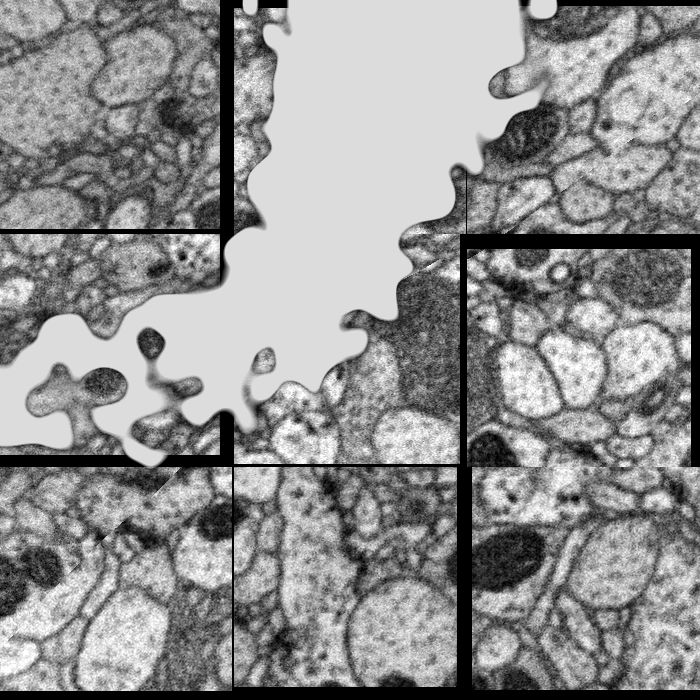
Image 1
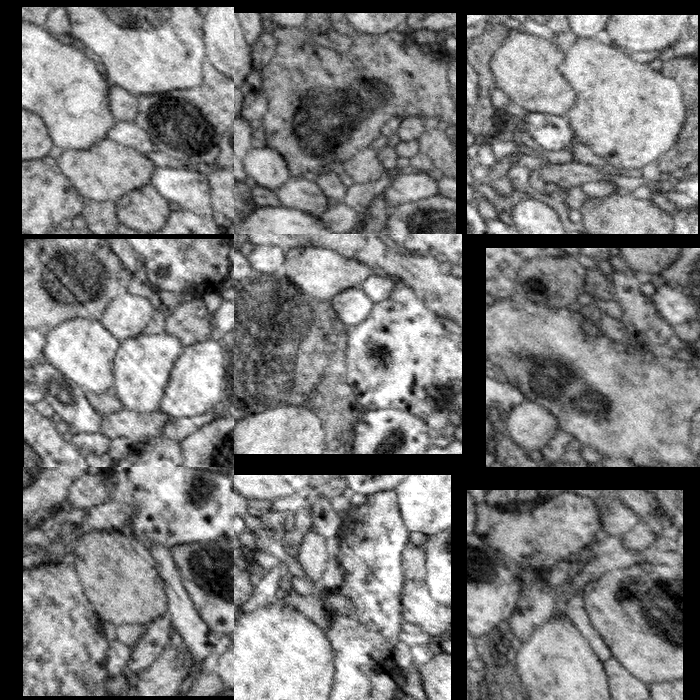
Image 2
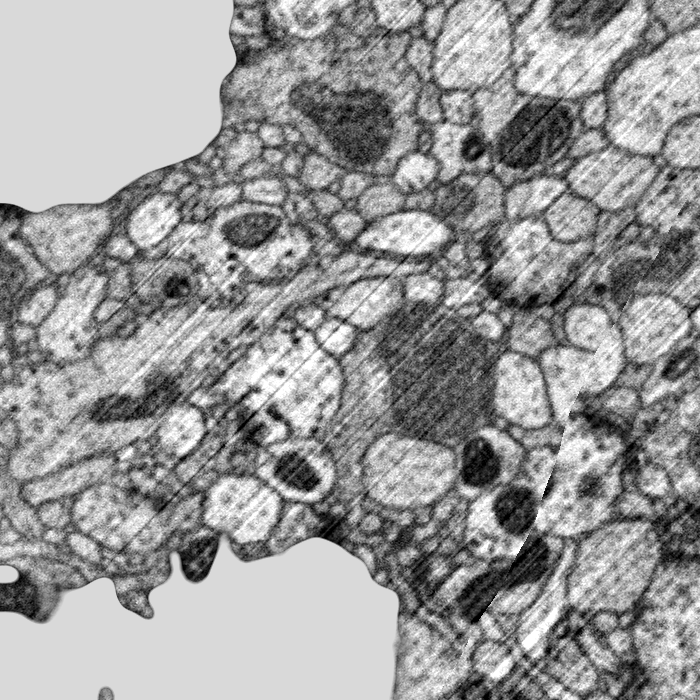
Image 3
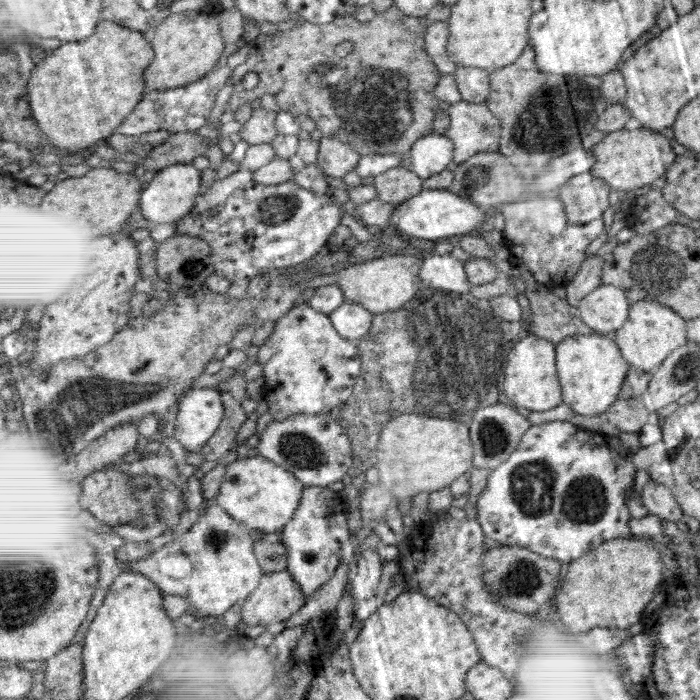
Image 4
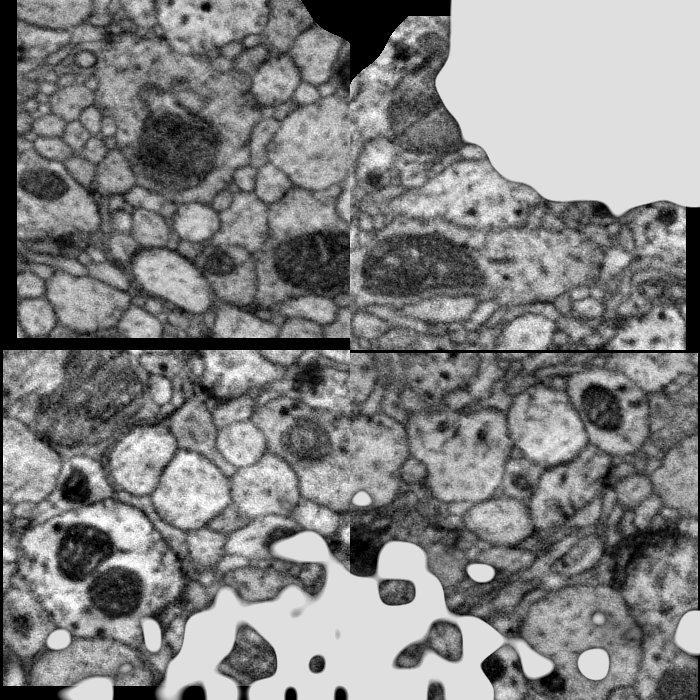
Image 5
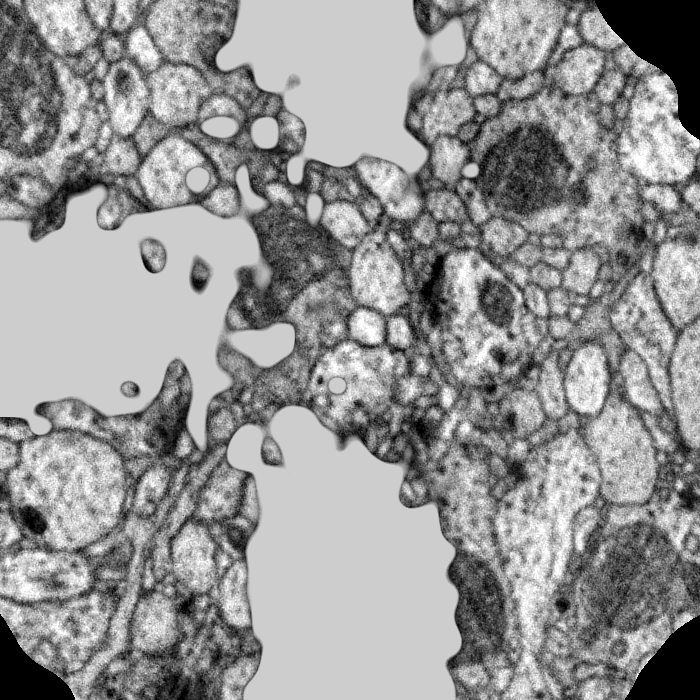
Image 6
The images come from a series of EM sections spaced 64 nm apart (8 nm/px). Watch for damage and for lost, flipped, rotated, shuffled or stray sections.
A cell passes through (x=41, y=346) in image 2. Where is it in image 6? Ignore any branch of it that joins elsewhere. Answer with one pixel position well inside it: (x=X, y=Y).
(x=139, y=47)

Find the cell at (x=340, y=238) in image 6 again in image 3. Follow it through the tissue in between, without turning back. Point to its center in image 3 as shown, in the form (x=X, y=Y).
(x=422, y=288)

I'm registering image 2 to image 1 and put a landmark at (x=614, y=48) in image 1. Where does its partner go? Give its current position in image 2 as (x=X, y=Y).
(x=97, y=41)

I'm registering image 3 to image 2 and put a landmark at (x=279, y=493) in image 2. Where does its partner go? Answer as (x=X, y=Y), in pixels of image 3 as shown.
(x=395, y=503)

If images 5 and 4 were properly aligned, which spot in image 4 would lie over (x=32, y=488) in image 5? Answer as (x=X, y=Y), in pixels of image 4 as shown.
(x=459, y=460)

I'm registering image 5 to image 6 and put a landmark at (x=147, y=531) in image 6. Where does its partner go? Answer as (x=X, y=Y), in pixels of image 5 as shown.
(x=534, y=569)

